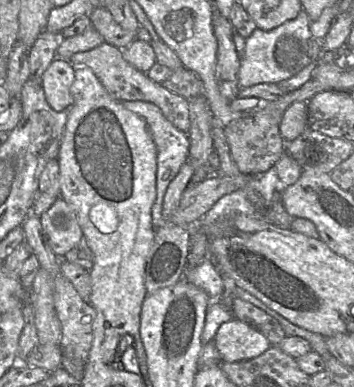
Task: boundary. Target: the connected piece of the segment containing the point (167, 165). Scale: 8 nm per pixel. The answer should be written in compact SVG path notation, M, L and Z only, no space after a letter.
M121 101L123 106L141 116L153 138L157 149L157 170L156 170L156 198L151 208L151 218L154 228L160 227L164 224L162 217L162 206L170 182L176 177L181 166L188 160L188 152L190 148L190 141L187 134L177 129L162 113L161 109L147 101Z

